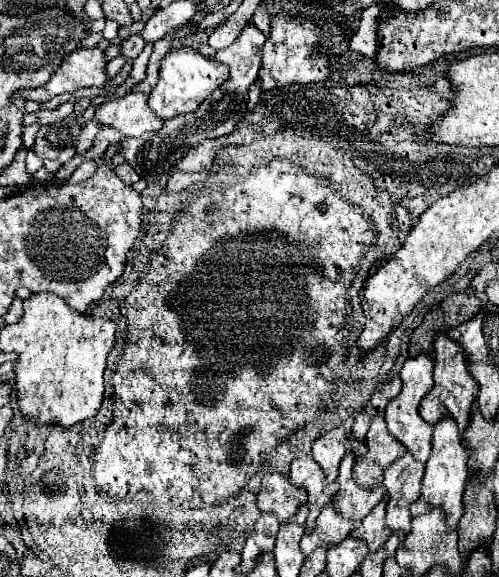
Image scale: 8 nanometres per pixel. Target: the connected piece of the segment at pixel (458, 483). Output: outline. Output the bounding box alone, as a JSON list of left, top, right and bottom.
[411,418,467,530]

